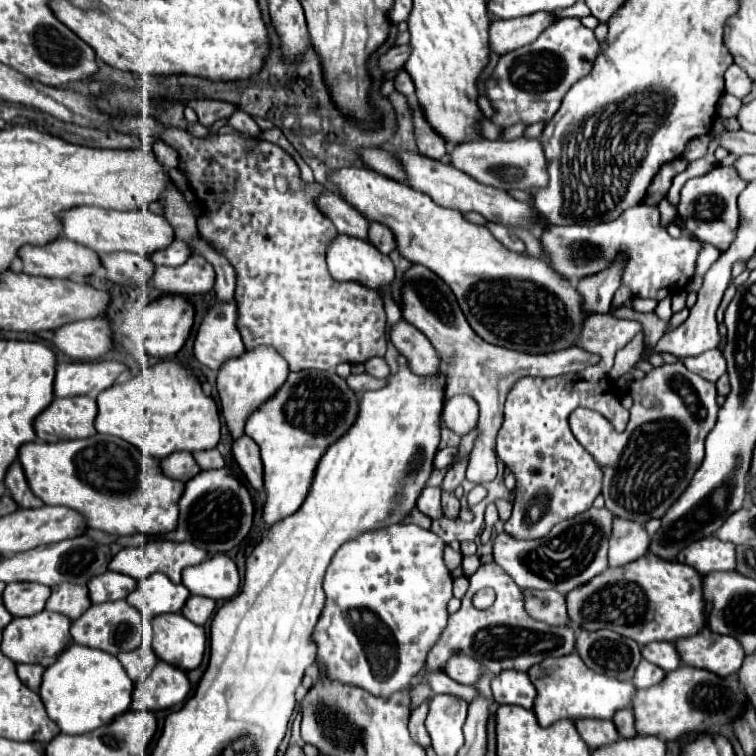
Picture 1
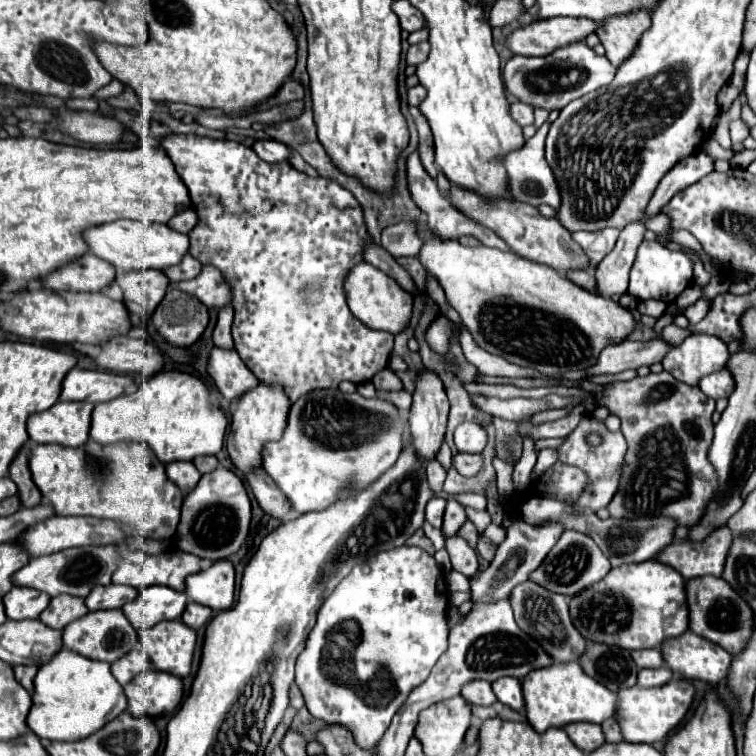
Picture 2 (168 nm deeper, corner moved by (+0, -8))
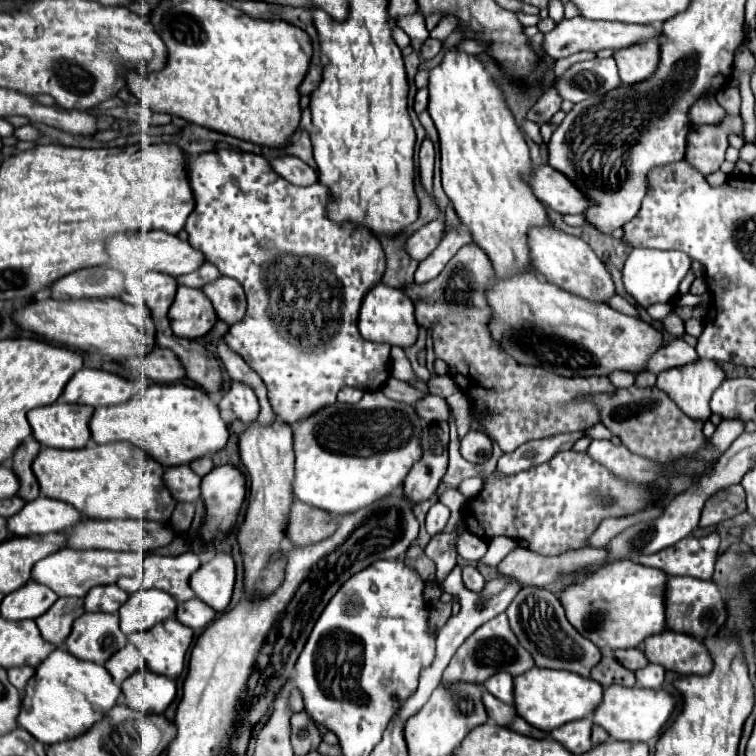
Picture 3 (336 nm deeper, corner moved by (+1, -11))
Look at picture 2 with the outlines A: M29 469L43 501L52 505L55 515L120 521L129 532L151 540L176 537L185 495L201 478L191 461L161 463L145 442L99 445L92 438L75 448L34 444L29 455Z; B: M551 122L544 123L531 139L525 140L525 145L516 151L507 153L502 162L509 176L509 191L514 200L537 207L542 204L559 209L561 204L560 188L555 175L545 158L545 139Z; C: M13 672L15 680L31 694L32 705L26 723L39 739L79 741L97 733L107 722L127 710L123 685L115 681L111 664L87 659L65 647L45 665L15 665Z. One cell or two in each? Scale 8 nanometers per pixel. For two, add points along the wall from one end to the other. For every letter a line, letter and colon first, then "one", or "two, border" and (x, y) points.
A: two, border (165, 464), (165, 474), (184, 496)
B: one
C: two, border (39, 667), (33, 676), (33, 690), (31, 693)

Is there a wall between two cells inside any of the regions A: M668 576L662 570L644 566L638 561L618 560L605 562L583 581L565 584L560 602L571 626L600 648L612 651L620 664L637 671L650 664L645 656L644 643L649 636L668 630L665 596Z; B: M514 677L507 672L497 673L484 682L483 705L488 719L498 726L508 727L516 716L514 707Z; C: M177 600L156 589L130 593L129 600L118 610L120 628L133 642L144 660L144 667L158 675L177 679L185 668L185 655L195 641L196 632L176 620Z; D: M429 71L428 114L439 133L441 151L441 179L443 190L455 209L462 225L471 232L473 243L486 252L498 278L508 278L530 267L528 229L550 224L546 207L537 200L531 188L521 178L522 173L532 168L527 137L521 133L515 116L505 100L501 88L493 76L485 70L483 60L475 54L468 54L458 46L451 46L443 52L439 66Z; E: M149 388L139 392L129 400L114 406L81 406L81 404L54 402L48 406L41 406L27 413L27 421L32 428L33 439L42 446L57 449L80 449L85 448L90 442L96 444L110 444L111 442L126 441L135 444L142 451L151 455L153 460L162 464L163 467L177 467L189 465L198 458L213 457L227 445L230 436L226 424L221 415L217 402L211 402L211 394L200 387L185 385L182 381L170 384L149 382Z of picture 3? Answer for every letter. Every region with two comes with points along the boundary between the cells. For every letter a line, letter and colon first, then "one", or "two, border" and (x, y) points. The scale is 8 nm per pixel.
A: two, border (642, 648), (639, 646), (612, 651)
B: two, border (484, 691), (487, 690), (505, 703), (513, 705)
C: two, border (175, 617), (164, 619), (148, 629), (135, 631), (128, 637)
D: one
E: two, border (94, 409), (88, 421), (91, 441)

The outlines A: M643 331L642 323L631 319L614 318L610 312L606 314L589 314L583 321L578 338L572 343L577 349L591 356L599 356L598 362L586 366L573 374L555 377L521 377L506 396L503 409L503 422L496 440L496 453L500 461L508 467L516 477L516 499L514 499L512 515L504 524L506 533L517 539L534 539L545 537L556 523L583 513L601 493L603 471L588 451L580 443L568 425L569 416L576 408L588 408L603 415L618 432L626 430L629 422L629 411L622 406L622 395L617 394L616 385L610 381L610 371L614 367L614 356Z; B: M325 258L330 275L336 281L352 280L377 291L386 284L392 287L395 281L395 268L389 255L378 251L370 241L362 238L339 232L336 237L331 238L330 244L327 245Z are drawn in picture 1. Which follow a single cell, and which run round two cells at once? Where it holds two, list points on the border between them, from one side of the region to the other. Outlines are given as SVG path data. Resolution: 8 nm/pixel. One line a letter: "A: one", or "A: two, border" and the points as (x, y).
A: one
B: one

